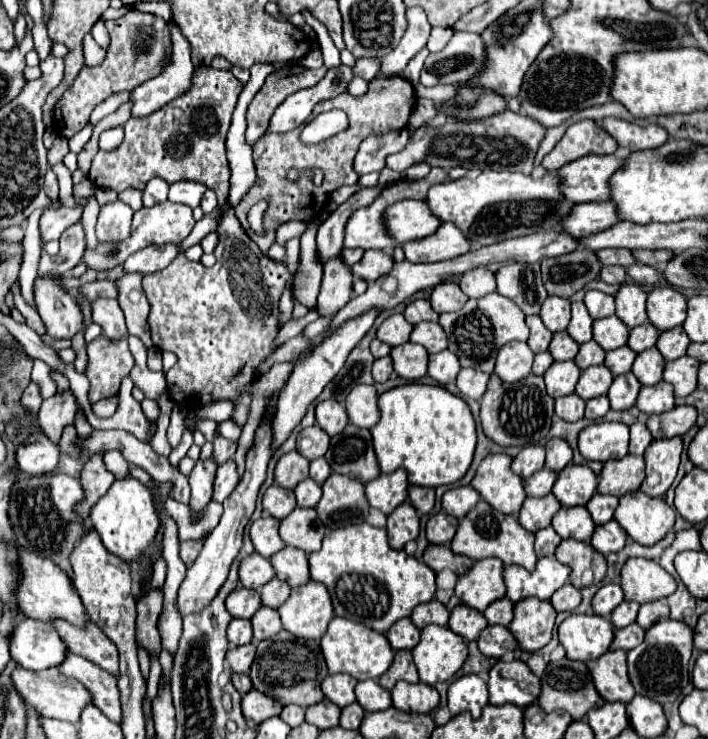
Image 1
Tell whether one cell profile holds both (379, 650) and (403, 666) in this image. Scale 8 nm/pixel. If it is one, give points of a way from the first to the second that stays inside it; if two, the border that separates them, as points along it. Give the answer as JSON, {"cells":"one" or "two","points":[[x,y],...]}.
{"cells":"two","points":[[378,680],[380,680],[380,677],[382,677],[382,675],[384,675],[386,671],[388,671],[390,665],[392,665],[395,652]]}

